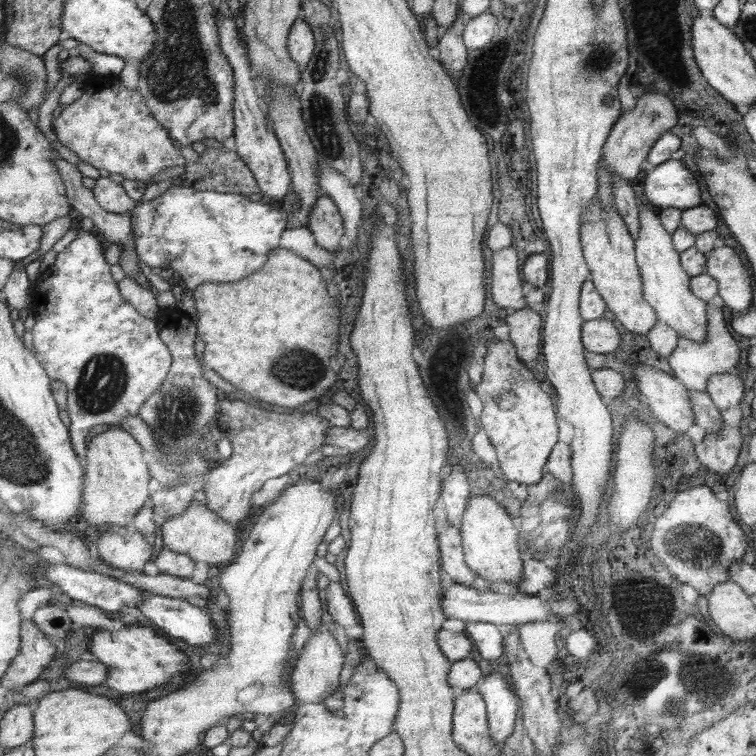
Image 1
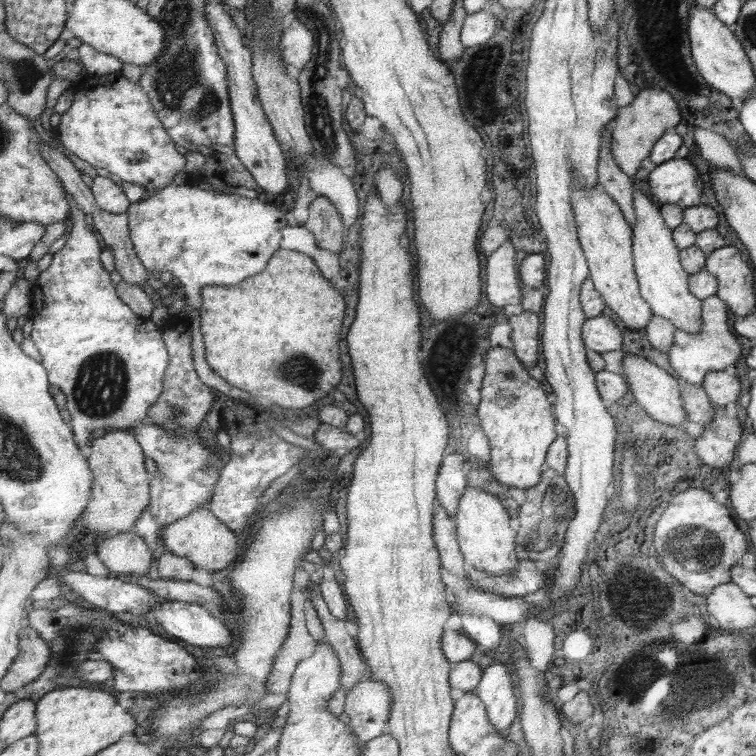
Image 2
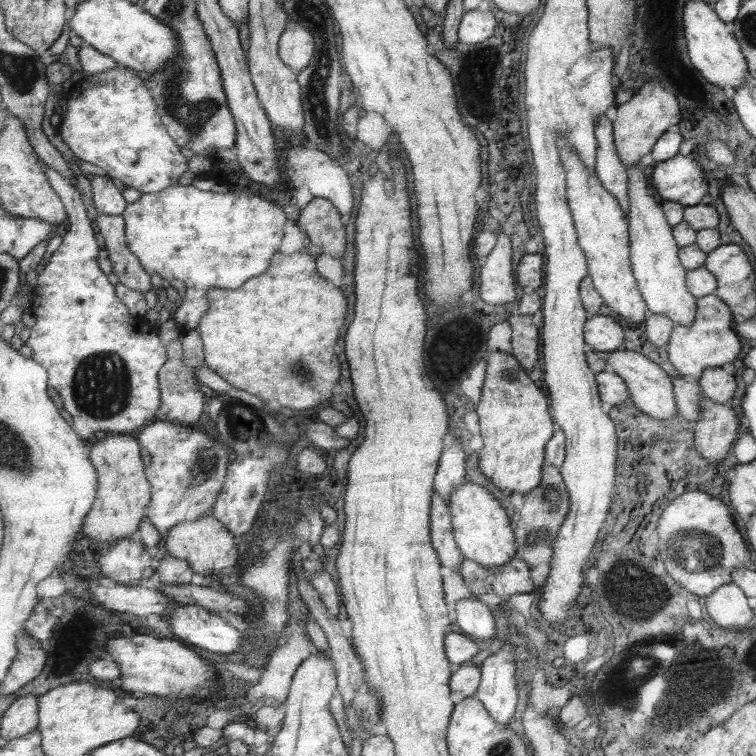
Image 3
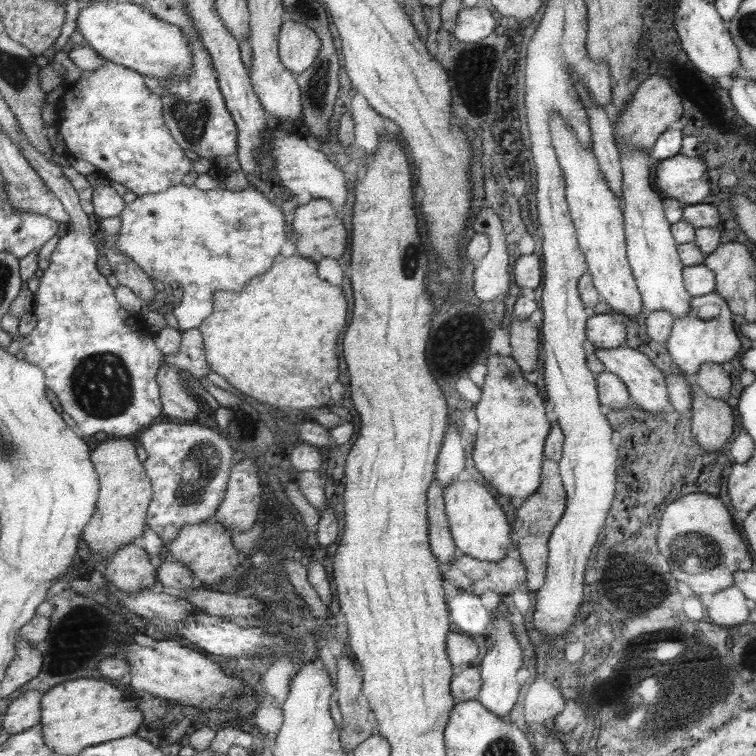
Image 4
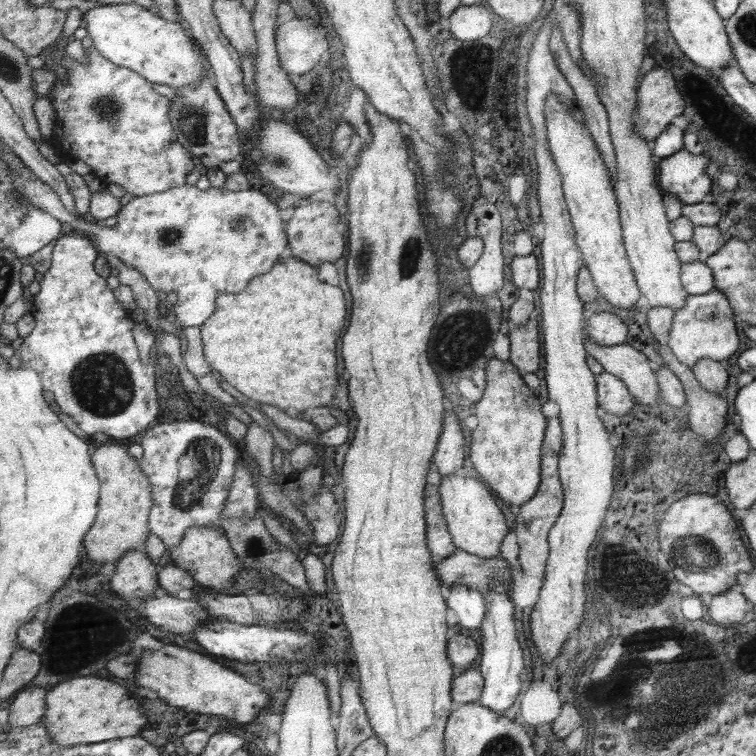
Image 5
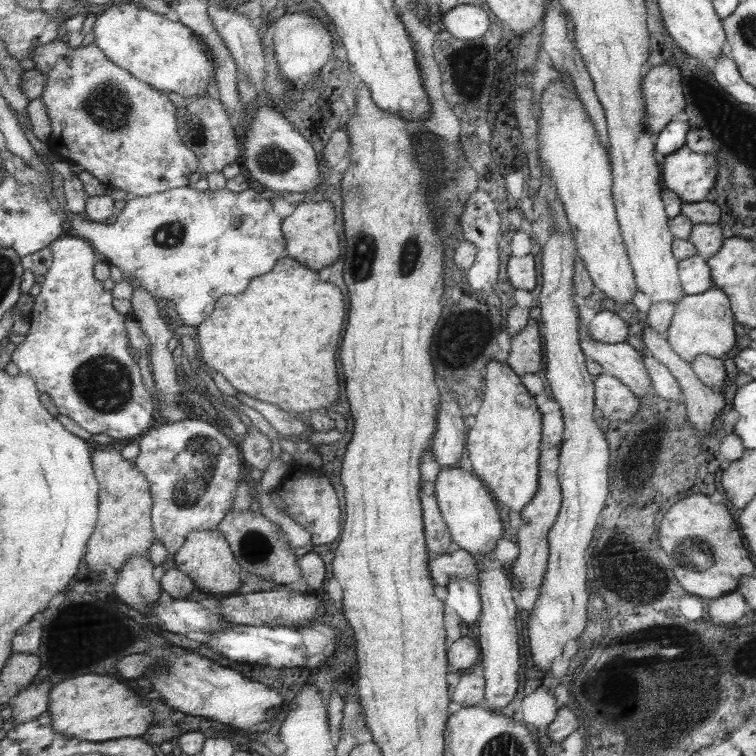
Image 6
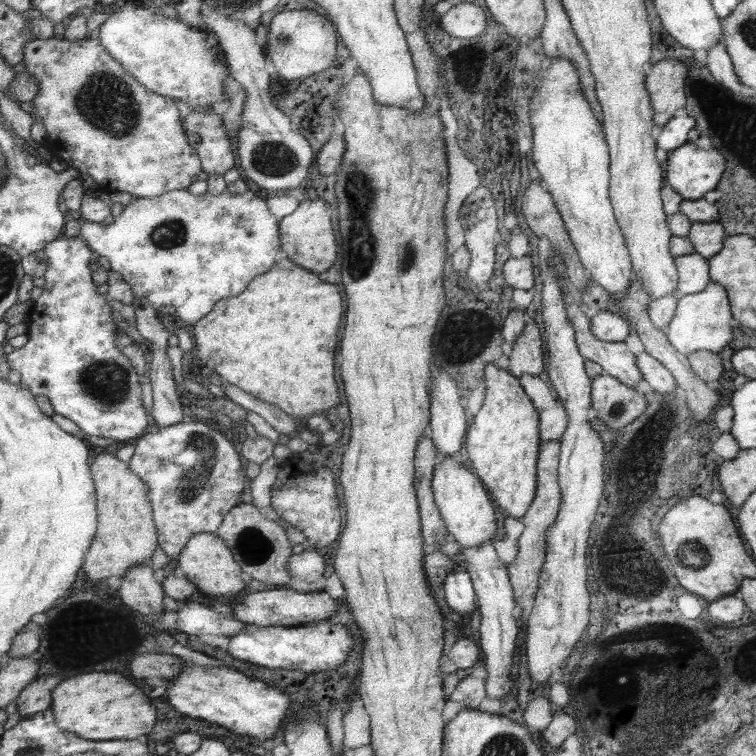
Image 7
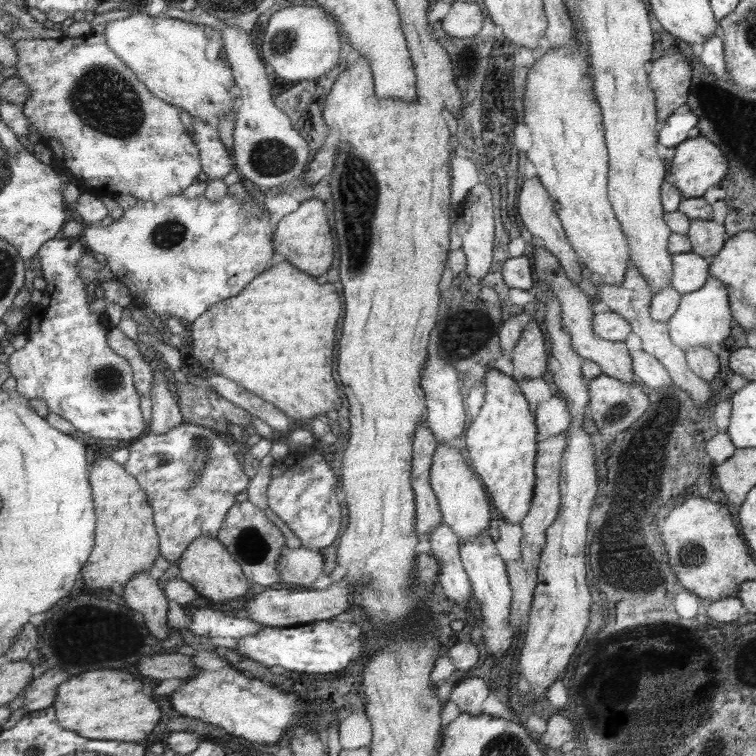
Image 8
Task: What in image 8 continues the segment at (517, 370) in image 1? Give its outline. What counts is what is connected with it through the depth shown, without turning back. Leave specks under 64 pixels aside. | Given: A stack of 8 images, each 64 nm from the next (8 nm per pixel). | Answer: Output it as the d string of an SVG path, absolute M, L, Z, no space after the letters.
M489 370L483 384L487 386L487 402L465 434L469 460L473 462L475 472L479 472L479 478L487 486L487 492L491 494L501 516L511 524L521 524L533 508L535 486L539 482L537 416L535 410L531 410L531 402L527 402L527 394L523 392L519 380L513 376L507 376L499 370Z

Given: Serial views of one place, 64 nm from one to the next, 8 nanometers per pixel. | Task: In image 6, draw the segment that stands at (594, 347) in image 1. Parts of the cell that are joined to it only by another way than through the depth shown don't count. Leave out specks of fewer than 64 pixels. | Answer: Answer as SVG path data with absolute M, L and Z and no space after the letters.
M597 312L587 324L591 338L603 344L627 344L627 324L617 316L617 312Z

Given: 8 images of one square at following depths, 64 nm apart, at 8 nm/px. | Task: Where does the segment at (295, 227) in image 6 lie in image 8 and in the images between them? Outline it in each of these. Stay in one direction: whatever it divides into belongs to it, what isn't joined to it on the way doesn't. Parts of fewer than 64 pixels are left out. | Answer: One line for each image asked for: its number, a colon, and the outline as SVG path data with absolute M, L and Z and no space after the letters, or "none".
7: M301 200L299 208L281 220L281 240L283 240L283 256L293 260L295 264L315 272L325 274L339 256L339 244L333 226L333 210L325 200Z
8: M309 200L303 202L297 212L285 216L277 230L275 230L275 250L279 254L281 260L287 260L291 264L295 264L299 270L315 276L315 278L325 278L325 274L329 272L333 260L335 260L335 236L333 236L333 228L329 224L327 218L327 206L323 200Z

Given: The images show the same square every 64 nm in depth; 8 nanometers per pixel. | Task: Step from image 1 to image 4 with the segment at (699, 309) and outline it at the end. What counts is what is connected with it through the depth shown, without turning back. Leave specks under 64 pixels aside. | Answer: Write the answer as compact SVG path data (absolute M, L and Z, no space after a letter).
M623 148L619 150L621 164L621 212L625 218L625 242L627 260L637 280L645 312L671 312L675 318L689 316L691 294L683 282L683 262L679 258L679 242L671 234L671 222L663 218L661 198L651 188L649 160L645 152L633 150L631 154Z

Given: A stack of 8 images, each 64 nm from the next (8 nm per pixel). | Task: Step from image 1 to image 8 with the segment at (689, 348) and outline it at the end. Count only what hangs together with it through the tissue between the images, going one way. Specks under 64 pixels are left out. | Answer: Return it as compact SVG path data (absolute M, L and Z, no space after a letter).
M707 276L703 288L699 288L697 292L683 294L679 308L667 320L667 330L669 330L671 342L675 342L675 348L681 348L683 352L687 348L709 348L711 350L713 344L721 344L729 336L729 330L731 330L733 314L729 314L729 304L731 302L729 302L727 286L715 276Z

